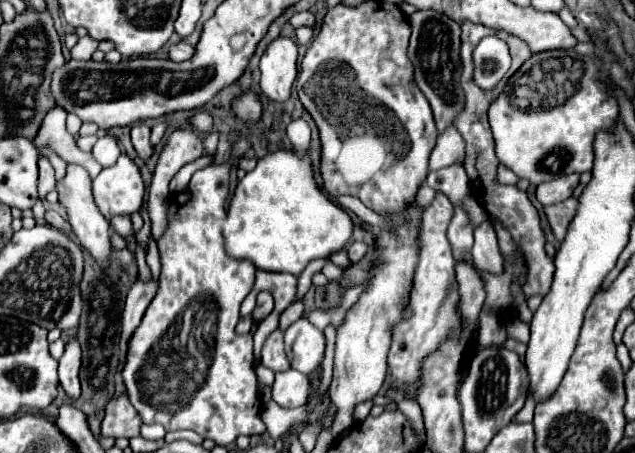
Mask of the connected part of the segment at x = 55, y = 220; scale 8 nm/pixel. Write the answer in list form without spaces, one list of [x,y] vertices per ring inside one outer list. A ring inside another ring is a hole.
[[[46,211],[46,221],[48,221],[52,227],[56,227],[56,229],[60,229],[60,231],[64,231],[64,233],[70,231],[68,221],[64,221],[64,219],[60,217],[60,213],[56,213],[56,211]]]

